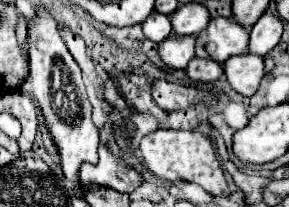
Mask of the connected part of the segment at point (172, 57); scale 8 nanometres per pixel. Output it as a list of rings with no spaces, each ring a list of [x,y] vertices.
[[[172,33],[166,41],[158,45],[162,61],[172,69],[184,69],[188,61],[194,57],[196,35],[178,35]]]

